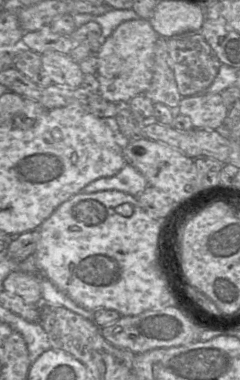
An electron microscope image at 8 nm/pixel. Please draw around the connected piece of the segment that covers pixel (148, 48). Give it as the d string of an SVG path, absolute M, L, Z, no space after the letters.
M138 18L122 22L101 45L97 55L97 93L107 101L125 101L145 94L153 77L155 46L159 35L149 20Z

